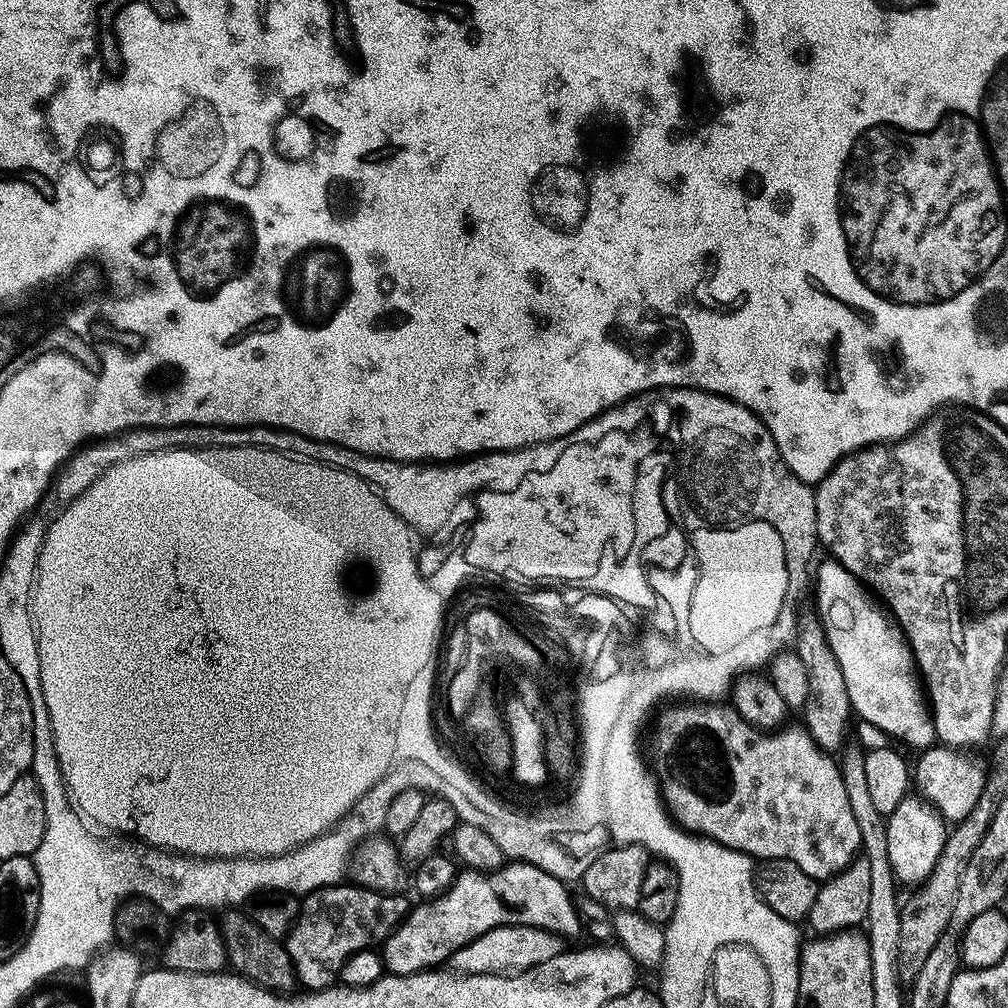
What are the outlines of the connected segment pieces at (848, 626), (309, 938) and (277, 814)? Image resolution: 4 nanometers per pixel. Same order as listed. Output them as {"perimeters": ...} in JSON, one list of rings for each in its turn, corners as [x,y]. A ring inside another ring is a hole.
{"perimeters":[[[[824,558],[824,561],[818,564],[814,568],[816,600],[820,603],[818,612],[822,617],[826,642],[842,670],[853,713],[857,717],[860,715],[866,723],[873,724],[878,731],[909,744],[910,747],[916,748],[915,750],[933,747],[937,743],[936,722],[932,719],[929,705],[926,703],[926,692],[904,633],[894,623],[893,617],[881,607],[877,597],[861,584],[858,577],[850,574],[850,570],[843,568],[839,560]]],[[[355,882],[331,884],[307,893],[300,900],[300,913],[286,937],[297,981],[313,992],[333,987],[339,981],[346,958],[363,948],[383,945],[409,911],[410,903],[404,894],[376,892]]],[[[169,448],[168,456],[147,456],[144,460],[132,460],[132,464],[124,464],[124,468],[116,468],[116,472],[108,472],[76,508],[68,508],[64,516],[60,516],[60,524],[52,528],[52,536],[48,536],[48,544],[44,544],[44,556],[39,557],[40,585],[36,593],[35,610],[40,630],[36,635],[37,646],[41,656],[41,690],[49,714],[49,724],[56,748],[60,748],[60,760],[64,760],[64,772],[68,772],[67,781],[71,783],[72,792],[80,796],[80,804],[96,816],[96,820],[104,820],[104,824],[112,824],[112,828],[128,828],[128,832],[137,832],[148,840],[156,840],[156,848],[185,848],[193,852],[279,852],[297,844],[299,840],[316,835],[321,828],[331,824],[384,772],[384,764],[388,764],[388,752],[392,752],[392,735],[388,732],[388,712],[394,710],[396,696],[400,688],[428,664],[432,657],[432,644],[436,644],[436,627],[440,624],[440,603],[436,596],[420,584],[420,576],[416,576],[416,568],[412,568],[412,552],[408,552],[408,532],[404,532],[404,524],[376,500],[376,496],[368,496],[368,488],[360,484],[360,480],[352,480],[352,476],[340,476],[340,472],[328,472],[328,468],[312,468],[312,464],[292,464],[292,460],[284,460],[284,456],[272,456],[272,452],[181,452],[179,448]],[[380,688],[385,688],[384,696],[380,696]]]]}

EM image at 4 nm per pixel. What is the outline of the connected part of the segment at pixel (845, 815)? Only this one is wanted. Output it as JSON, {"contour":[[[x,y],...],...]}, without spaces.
{"contour":[[[680,702],[677,704],[680,704],[677,708],[668,708],[661,714],[660,721],[656,724],[656,737],[652,740],[652,756],[656,759],[657,773],[655,772],[655,775],[658,777],[658,791],[667,805],[667,811],[677,824],[690,833],[706,836],[724,847],[744,852],[745,855],[760,862],[765,860],[794,862],[802,866],[802,870],[806,870],[806,874],[810,874],[818,882],[830,879],[835,872],[840,872],[849,862],[857,859],[861,851],[860,832],[857,823],[854,822],[853,811],[850,810],[840,765],[829,753],[823,752],[813,742],[803,727],[761,731],[749,725],[733,707],[724,702]]]}

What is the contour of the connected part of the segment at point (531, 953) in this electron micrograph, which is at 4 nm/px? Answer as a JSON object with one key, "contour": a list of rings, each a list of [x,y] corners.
{"contour":[[[503,924],[494,930],[486,930],[474,942],[462,946],[452,955],[450,968],[453,972],[465,976],[470,974],[511,974],[513,972],[525,972],[550,958],[560,956],[566,951],[565,937],[555,936],[534,926],[522,926],[521,924]]]}

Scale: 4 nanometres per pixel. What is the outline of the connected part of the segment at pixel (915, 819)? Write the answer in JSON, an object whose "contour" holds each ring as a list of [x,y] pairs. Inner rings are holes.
{"contour":[[[906,795],[904,800],[898,803],[897,808],[886,816],[889,862],[896,880],[901,885],[920,886],[923,884],[934,870],[950,831],[944,817],[927,800],[919,795],[916,796]]]}

